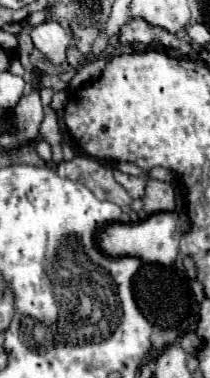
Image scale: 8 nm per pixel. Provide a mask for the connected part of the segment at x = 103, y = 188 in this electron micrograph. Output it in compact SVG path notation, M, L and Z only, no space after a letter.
M75 156L71 162L61 162L57 172L69 180L85 184L99 200L111 200L121 208L131 204L131 196L115 182L113 168L91 156Z

